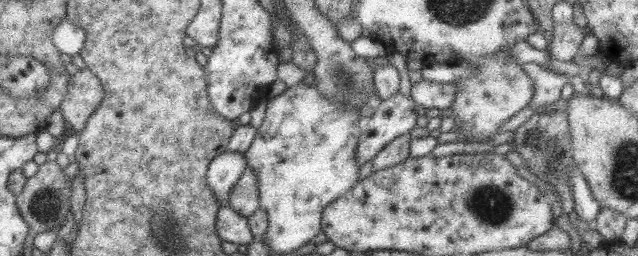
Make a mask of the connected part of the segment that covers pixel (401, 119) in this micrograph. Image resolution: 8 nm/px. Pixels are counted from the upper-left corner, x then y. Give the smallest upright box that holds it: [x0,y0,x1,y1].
[355,91,416,165]

